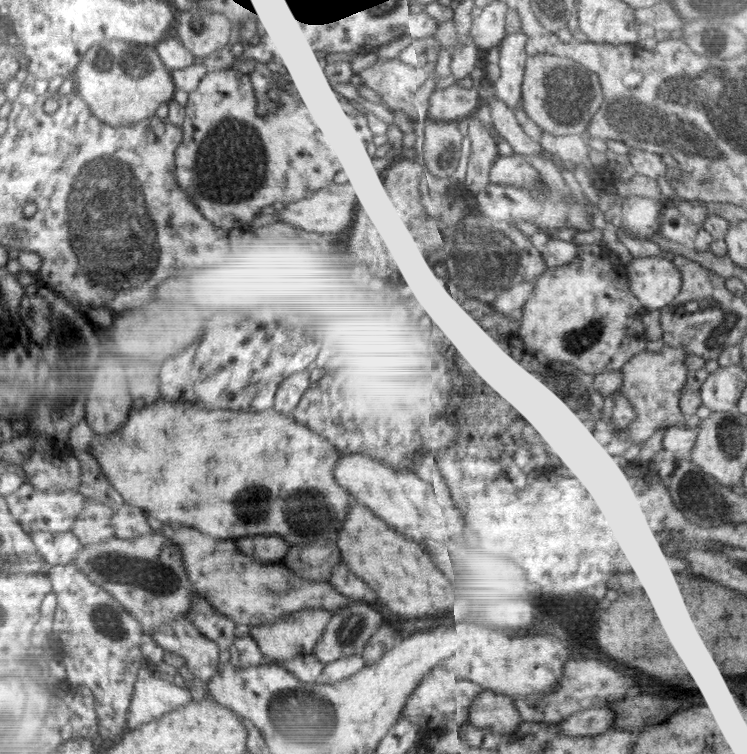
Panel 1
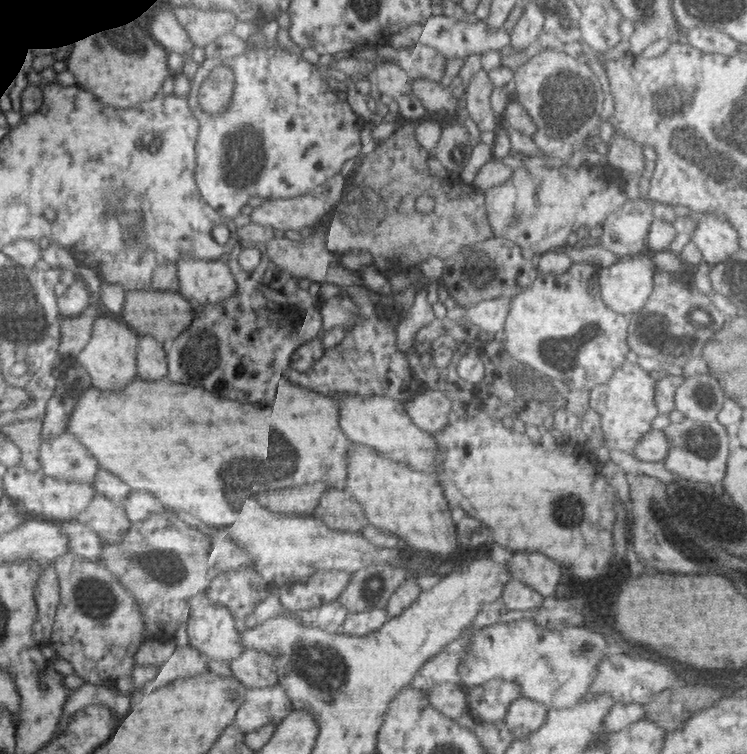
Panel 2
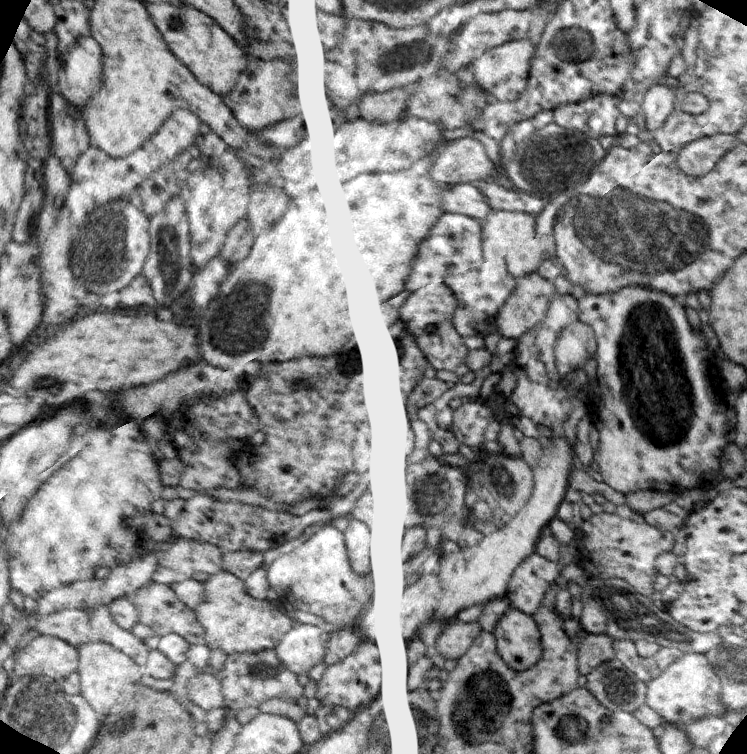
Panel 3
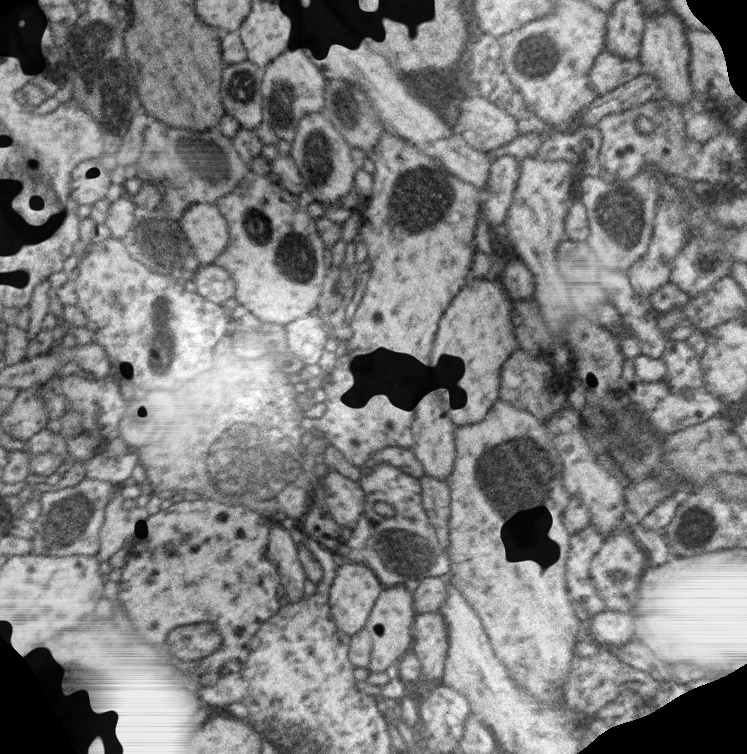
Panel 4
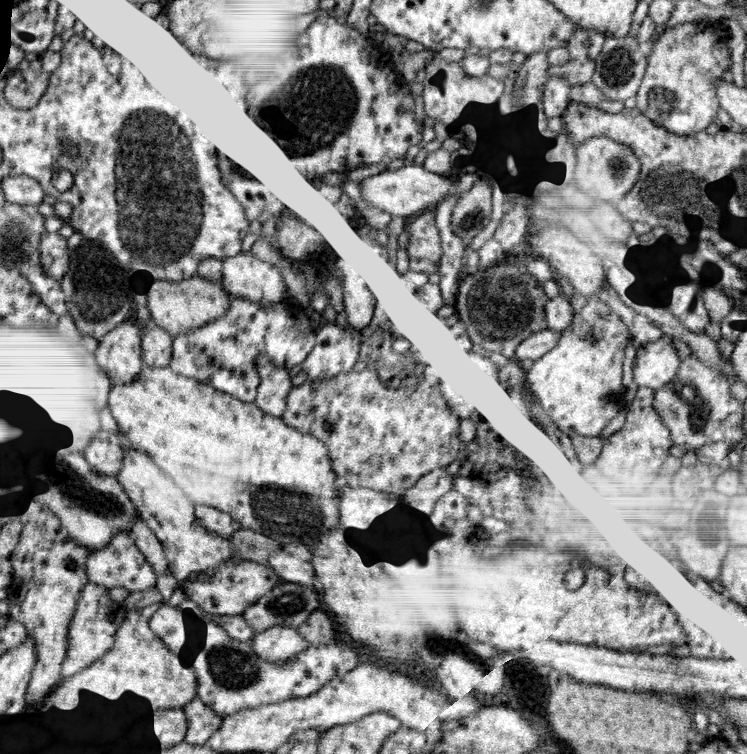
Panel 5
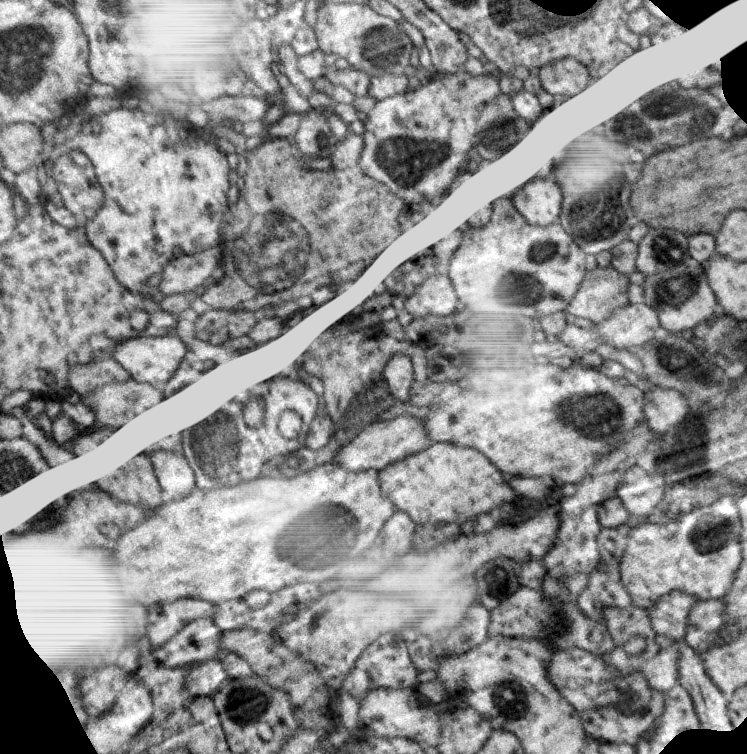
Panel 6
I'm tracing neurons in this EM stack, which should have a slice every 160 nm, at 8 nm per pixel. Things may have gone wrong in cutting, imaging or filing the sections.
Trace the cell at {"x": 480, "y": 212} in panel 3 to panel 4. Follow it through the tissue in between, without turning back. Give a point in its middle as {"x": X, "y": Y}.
{"x": 432, "y": 592}

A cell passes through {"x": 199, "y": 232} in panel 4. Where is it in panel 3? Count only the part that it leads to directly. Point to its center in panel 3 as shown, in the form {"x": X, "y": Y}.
{"x": 303, "y": 646}

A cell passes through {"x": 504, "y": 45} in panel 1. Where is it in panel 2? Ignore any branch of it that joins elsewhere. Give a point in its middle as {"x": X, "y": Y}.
{"x": 531, "y": 25}

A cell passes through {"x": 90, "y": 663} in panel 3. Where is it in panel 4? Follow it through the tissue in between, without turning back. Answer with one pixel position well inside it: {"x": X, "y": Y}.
{"x": 222, "y": 3}

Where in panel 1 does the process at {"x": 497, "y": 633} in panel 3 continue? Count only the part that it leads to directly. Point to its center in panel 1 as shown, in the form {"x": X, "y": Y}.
{"x": 560, "y": 95}

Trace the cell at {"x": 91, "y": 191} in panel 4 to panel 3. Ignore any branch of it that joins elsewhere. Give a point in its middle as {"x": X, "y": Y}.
{"x": 267, "y": 736}

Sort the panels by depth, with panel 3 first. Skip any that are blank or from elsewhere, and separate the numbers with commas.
3, 5, 1, 2, 6, 4

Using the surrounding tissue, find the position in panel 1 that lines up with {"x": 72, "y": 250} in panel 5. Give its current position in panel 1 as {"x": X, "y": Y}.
{"x": 35, "y": 308}

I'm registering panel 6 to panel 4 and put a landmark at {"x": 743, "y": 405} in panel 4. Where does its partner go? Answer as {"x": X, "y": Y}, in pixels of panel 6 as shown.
{"x": 364, "y": 743}

